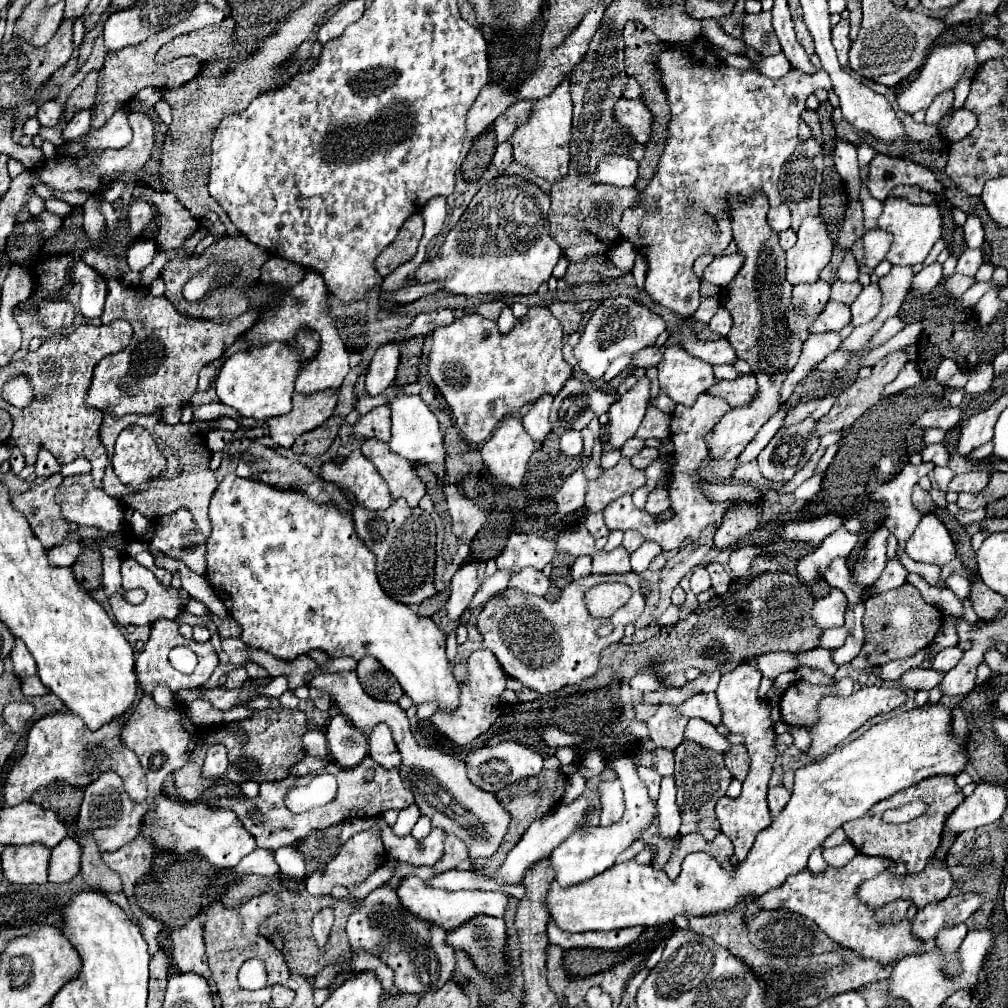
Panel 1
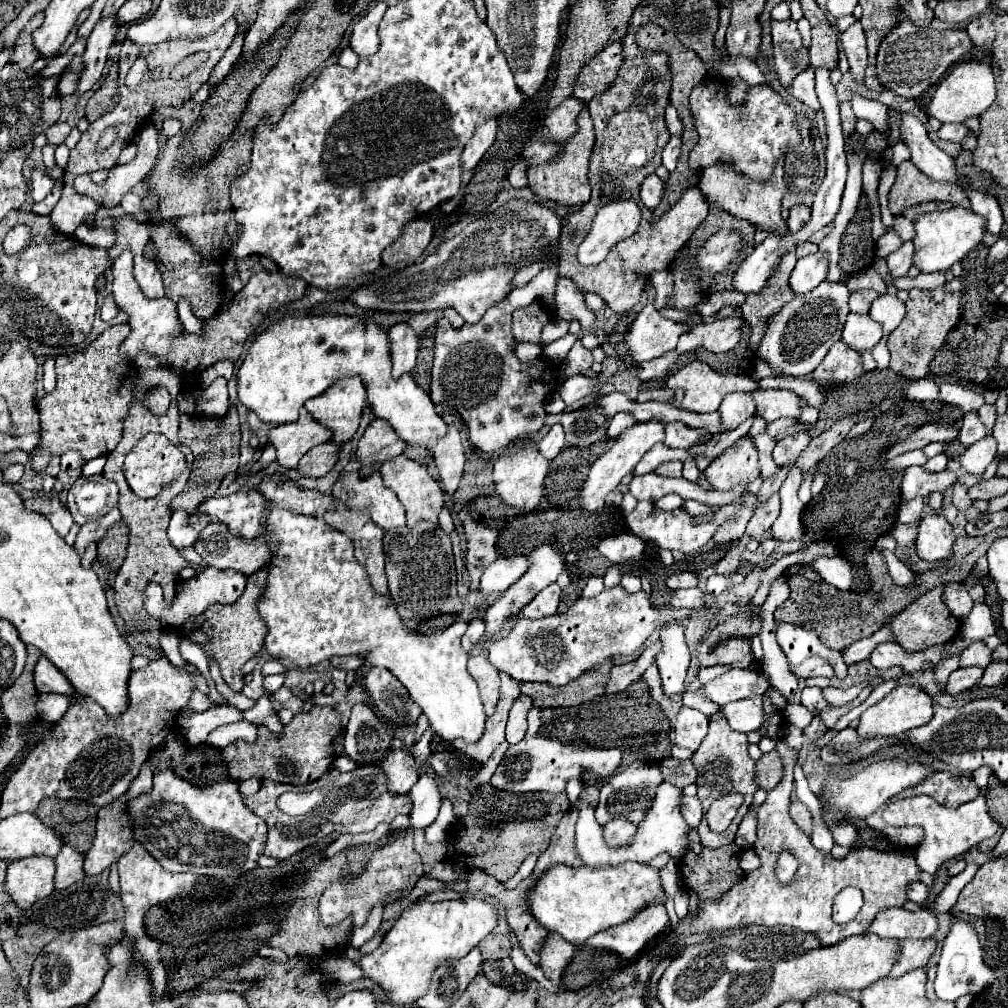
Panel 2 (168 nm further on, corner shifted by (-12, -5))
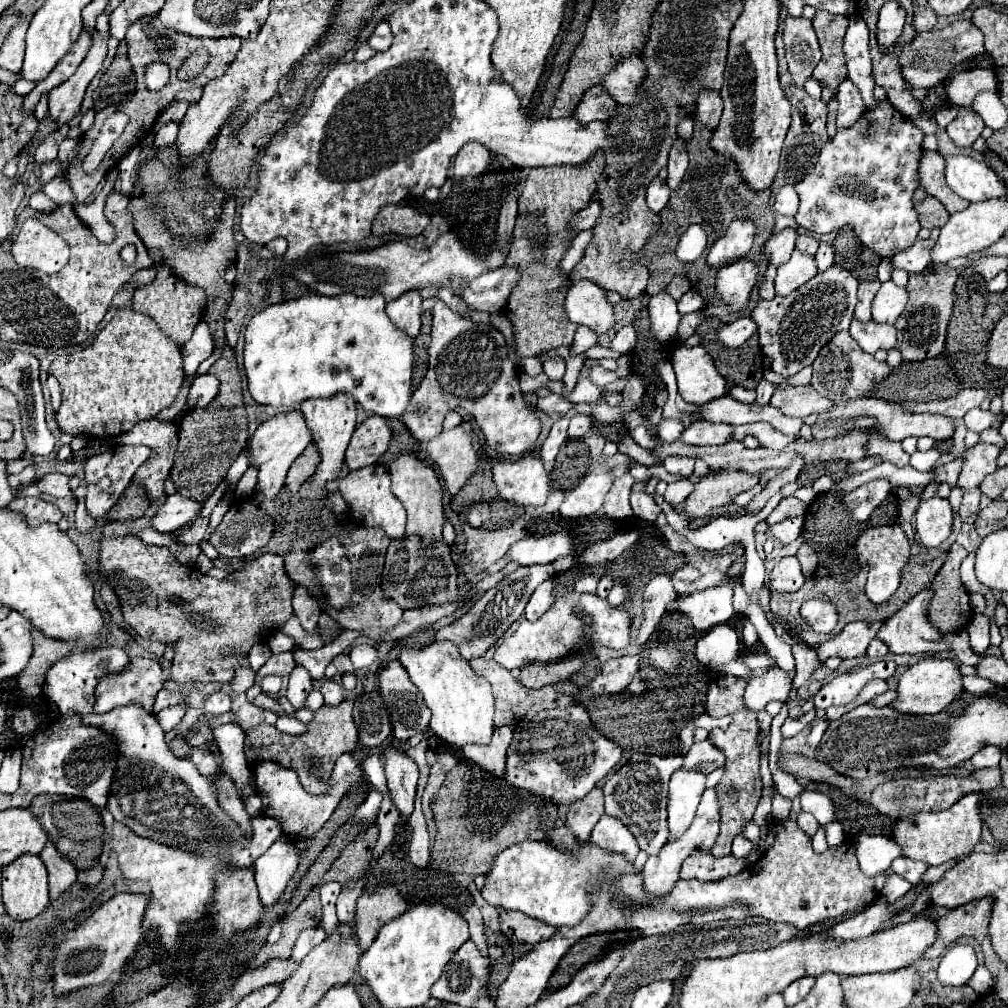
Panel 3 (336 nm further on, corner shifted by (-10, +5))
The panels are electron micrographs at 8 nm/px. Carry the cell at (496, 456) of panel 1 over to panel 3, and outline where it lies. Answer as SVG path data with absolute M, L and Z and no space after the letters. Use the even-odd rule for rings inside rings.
M522 455L516 461L496 461L492 465L492 475L498 495L516 505L544 505L550 491L544 463L532 455Z

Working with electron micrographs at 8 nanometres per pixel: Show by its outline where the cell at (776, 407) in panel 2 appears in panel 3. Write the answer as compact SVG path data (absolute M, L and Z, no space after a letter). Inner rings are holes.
M778 385L774 389L770 403L778 407L784 415L800 419L808 417L810 413L824 413L832 407L830 399L820 397L814 391L814 387L804 387L804 385L788 385L788 387Z

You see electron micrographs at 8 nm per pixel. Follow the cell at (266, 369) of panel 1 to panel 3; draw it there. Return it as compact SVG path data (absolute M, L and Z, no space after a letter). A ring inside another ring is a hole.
M306 295L268 305L246 327L244 369L256 403L292 407L310 397L350 393L370 413L402 419L412 397L412 341L388 319L382 295Z

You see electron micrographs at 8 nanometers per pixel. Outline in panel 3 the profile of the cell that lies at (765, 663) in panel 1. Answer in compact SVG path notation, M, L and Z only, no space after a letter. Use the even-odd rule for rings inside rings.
M848 623L838 635L824 641L816 647L818 659L826 661L828 657L850 659L866 653L866 647L874 639L882 623Z

